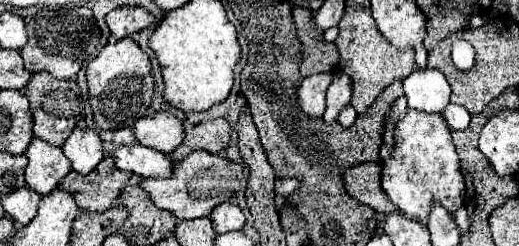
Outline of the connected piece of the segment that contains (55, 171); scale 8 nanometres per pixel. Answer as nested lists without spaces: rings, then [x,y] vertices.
[[[34,137],[26,153],[26,183],[30,189],[46,195],[60,185],[60,179],[72,171],[70,159],[62,153],[60,147],[52,147],[46,141]]]

